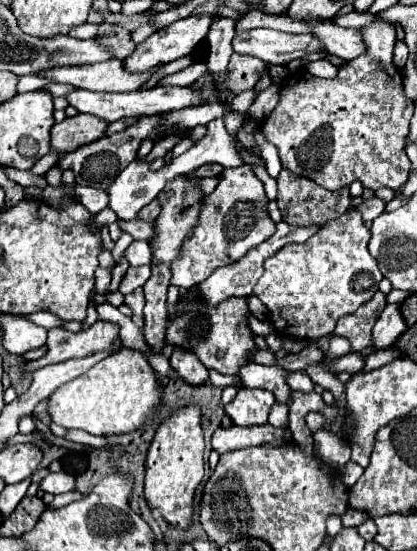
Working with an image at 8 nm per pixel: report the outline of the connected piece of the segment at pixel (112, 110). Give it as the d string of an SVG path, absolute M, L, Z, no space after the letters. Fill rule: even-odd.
M177 85L155 87L149 91L133 91L133 93L95 93L87 89L73 89L65 97L69 105L75 107L79 113L91 113L101 119L109 119L111 123L123 117L149 117L149 115L169 113L185 107L195 107L201 103L201 99L197 99L197 91L193 91L191 87L177 87Z

